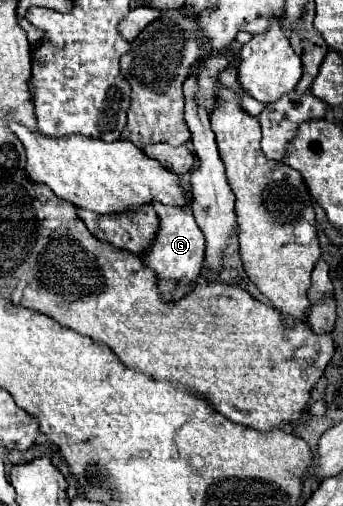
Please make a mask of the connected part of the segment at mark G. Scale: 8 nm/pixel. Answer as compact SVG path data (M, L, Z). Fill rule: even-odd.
M153 203L153 207L159 217L159 229L149 249L145 249L145 253L141 255L141 259L145 267L155 271L161 299L167 303L173 303L173 301L179 301L183 295L187 295L197 285L197 279L203 267L203 257L205 257L205 239L203 239L201 229L195 223L189 203L181 207Z

